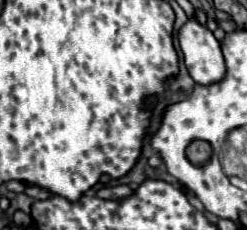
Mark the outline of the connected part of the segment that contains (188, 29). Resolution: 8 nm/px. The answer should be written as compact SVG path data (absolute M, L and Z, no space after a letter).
M185 22L179 30L179 48L191 78L201 84L217 84L225 78L225 60L221 54L221 44L211 34L211 30L199 22Z

